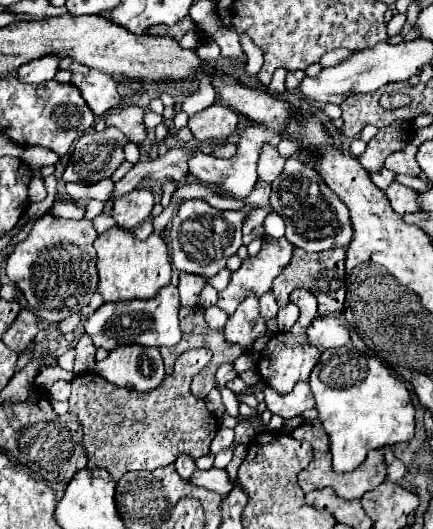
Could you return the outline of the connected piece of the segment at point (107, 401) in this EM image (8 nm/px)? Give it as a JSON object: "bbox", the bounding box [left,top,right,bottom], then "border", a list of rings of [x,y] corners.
{"bbox":[68,349,218,481],"border":[[[190,349],[182,353],[174,365],[174,373],[154,389],[154,393],[130,393],[130,389],[114,389],[104,377],[98,377],[98,373],[82,373],[72,379],[72,395],[68,399],[70,411],[78,415],[82,429],[84,429],[84,447],[88,453],[88,469],[108,469],[118,481],[128,471],[154,471],[156,467],[164,467],[176,461],[180,453],[190,455],[192,459],[198,459],[202,455],[210,453],[210,443],[218,433],[218,419],[214,413],[206,409],[206,403],[192,395],[190,381],[194,373],[202,371],[206,363],[210,361],[208,349]]]}

